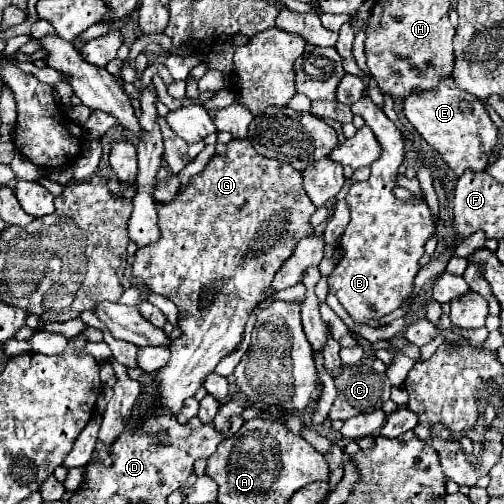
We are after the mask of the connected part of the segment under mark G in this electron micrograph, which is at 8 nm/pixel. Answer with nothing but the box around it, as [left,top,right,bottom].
[132,140,316,414]

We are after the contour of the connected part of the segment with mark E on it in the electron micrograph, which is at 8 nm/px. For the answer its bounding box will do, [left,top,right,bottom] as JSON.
[402,78,498,178]

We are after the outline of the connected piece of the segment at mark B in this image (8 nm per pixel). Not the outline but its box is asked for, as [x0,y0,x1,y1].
[328,96,436,322]

